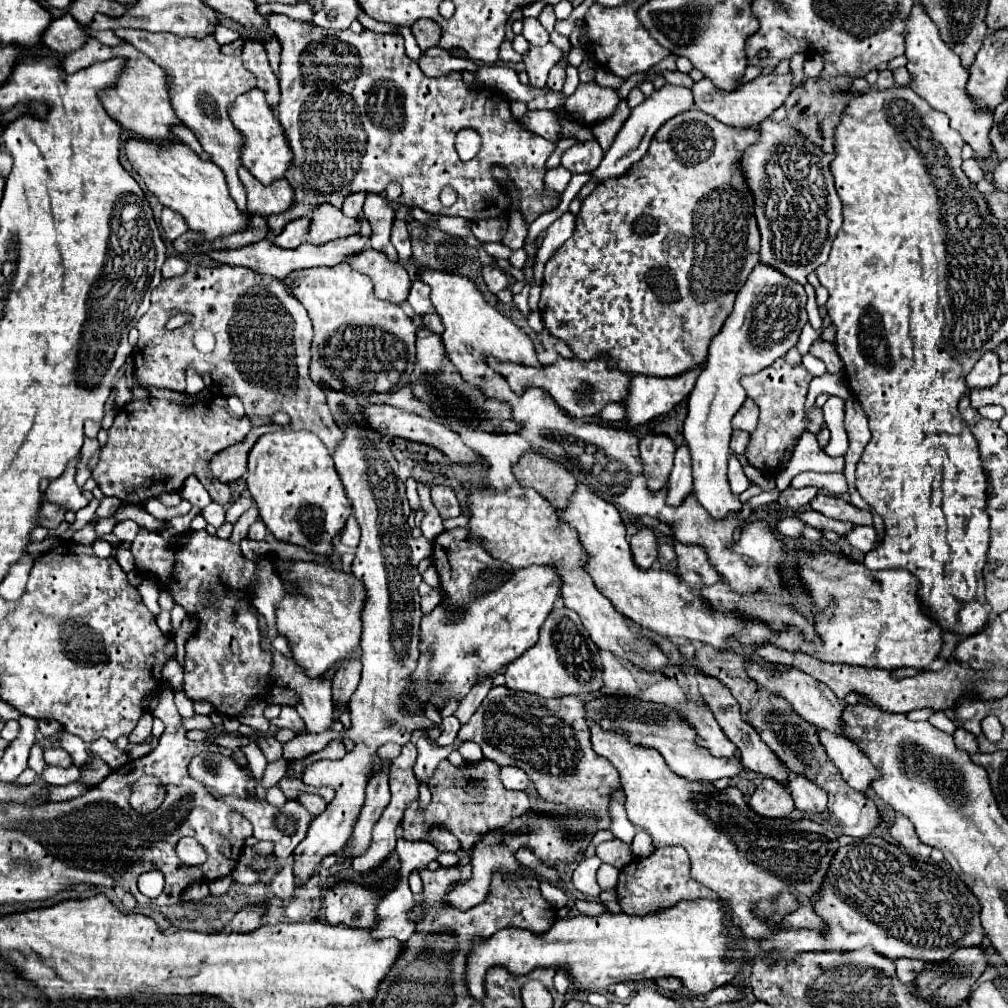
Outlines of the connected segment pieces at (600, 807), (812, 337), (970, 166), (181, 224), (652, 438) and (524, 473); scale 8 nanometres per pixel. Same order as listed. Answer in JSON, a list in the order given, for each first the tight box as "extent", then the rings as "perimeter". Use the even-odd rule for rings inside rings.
[{"extent":[414,686,620,830],"perimeter":[[[496,686],[490,690],[478,712],[470,718],[466,726],[460,728],[454,744],[440,748],[432,746],[426,738],[416,742],[418,760],[414,774],[420,782],[428,782],[432,770],[448,758],[450,752],[458,750],[462,742],[470,740],[482,748],[484,758],[498,762],[500,768],[516,766],[522,768],[534,782],[538,794],[546,802],[556,802],[566,808],[566,816],[576,818],[596,818],[598,830],[608,830],[610,818],[610,796],[620,786],[618,770],[592,750],[590,730],[584,718],[584,702],[578,696],[562,696],[546,700],[538,698],[508,698],[510,690],[506,686]]]},{"extent":[796,322,823,356],"perimeter":[[[809,322],[805,324],[796,346],[797,350],[799,351],[799,353],[801,353],[802,356],[808,354],[812,343],[821,336],[822,332],[823,330],[814,329]]]},{"extent":[962,158,984,184],"perimeter":[[[974,158],[966,160],[966,162],[962,164],[962,170],[964,170],[964,174],[970,178],[972,184],[976,184],[976,182],[980,182],[980,180],[984,178],[984,172],[982,172],[982,168],[978,166],[978,160],[974,160]]]},{"extent":[162,208,188,240],"perimeter":[[[170,208],[162,210],[162,228],[164,228],[168,240],[176,240],[184,232],[188,232],[188,226],[186,226],[186,220],[182,218],[182,214],[178,214]]]},{"extent":[640,434,676,492],"perimeter":[[[648,434],[644,440],[640,440],[640,458],[642,468],[646,472],[646,486],[652,492],[662,490],[666,486],[670,470],[672,470],[672,458],[674,458],[676,446],[668,436]]]},{"extent":[512,450,576,508],"perimeter":[[[532,450],[524,452],[512,470],[522,486],[534,488],[554,508],[564,508],[576,488],[576,478],[562,464]]]}]

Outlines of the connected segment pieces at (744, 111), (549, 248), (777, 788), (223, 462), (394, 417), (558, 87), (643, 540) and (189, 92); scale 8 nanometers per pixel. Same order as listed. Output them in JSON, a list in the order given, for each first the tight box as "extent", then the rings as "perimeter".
[{"extent":[692,72,794,128],"perimeter":[[[770,72],[770,74],[760,74],[752,82],[740,86],[736,92],[718,90],[708,78],[702,78],[700,82],[696,82],[692,90],[696,98],[696,108],[714,116],[722,124],[748,128],[748,126],[756,126],[758,122],[762,122],[762,118],[768,118],[776,108],[780,108],[784,100],[790,96],[790,90],[794,90],[794,84],[792,84],[792,72],[788,74]]]},{"extent":[534,212,576,284],"perimeter":[[[566,212],[546,230],[544,242],[542,242],[542,246],[538,250],[538,256],[534,260],[534,278],[536,278],[538,284],[542,284],[542,270],[544,270],[546,260],[564,244],[564,240],[568,240],[572,236],[574,224],[576,224],[576,216]]]},{"extent":[748,778,794,818],"perimeter":[[[764,778],[756,792],[750,796],[748,806],[764,818],[788,818],[794,810],[792,796],[772,778]]]},{"extent":[210,426,260,482],"perimeter":[[[254,426],[250,430],[250,434],[244,438],[244,442],[238,442],[234,446],[228,446],[226,450],[218,452],[212,460],[210,460],[210,470],[212,474],[220,480],[220,482],[236,482],[238,478],[244,476],[246,472],[246,460],[248,460],[248,452],[252,450],[252,446],[256,444],[260,432],[258,426]]]},{"extent":[362,404,484,464],"perimeter":[[[384,404],[384,406],[364,406],[362,408],[362,414],[364,414],[364,424],[362,426],[370,426],[378,434],[382,434],[382,436],[392,436],[392,438],[402,438],[402,440],[426,444],[426,446],[436,448],[442,454],[446,454],[448,460],[454,462],[454,464],[484,464],[484,460],[478,456],[478,452],[474,452],[472,448],[468,448],[462,442],[460,434],[454,432],[450,426],[438,424],[434,420],[426,420],[426,418],[414,414],[414,412],[406,412],[406,410],[392,408],[388,404]]]},{"extent":[548,66,566,92],"perimeter":[[[554,66],[548,74],[548,88],[554,90],[554,92],[562,92],[562,86],[564,86],[564,80],[566,80],[566,72],[560,68],[560,66]]]},{"extent":[630,528,658,568],"perimeter":[[[642,528],[638,534],[634,534],[630,538],[630,548],[632,548],[632,558],[634,558],[634,564],[638,568],[650,568],[652,562],[656,560],[658,556],[658,550],[656,550],[656,536],[652,532],[652,528]]]},{"extent":[118,28,256,210],"perimeter":[[[124,28],[118,30],[118,38],[136,46],[154,64],[158,64],[170,78],[170,104],[178,114],[180,122],[194,132],[202,150],[210,154],[210,160],[224,172],[230,196],[234,198],[238,210],[246,210],[246,188],[242,186],[236,170],[240,166],[240,146],[242,136],[232,126],[228,118],[228,104],[232,104],[240,94],[256,88],[254,76],[242,66],[240,56],[224,56],[214,38],[180,38],[176,34],[154,34],[146,30]]]}]

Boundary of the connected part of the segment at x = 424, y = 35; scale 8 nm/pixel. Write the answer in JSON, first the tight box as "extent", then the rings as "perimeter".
{"extent":[412,20,440,52],"perimeter":[[[418,20],[412,26],[412,34],[414,34],[420,50],[424,52],[424,50],[428,50],[428,48],[438,44],[438,40],[440,40],[440,26],[434,20]]]}

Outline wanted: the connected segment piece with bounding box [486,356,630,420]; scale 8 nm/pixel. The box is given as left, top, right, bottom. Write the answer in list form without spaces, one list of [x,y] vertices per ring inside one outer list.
[[[486,356],[486,364],[494,372],[498,372],[506,378],[506,382],[510,384],[514,394],[524,394],[528,388],[542,388],[574,420],[596,416],[596,414],[600,414],[600,410],[606,404],[624,400],[628,396],[628,386],[630,386],[630,376],[622,374],[618,370],[610,370],[606,356],[602,356],[600,360],[590,360],[590,362],[558,358],[554,364],[544,364],[540,368],[510,364],[510,362],[498,362],[496,358]]]

